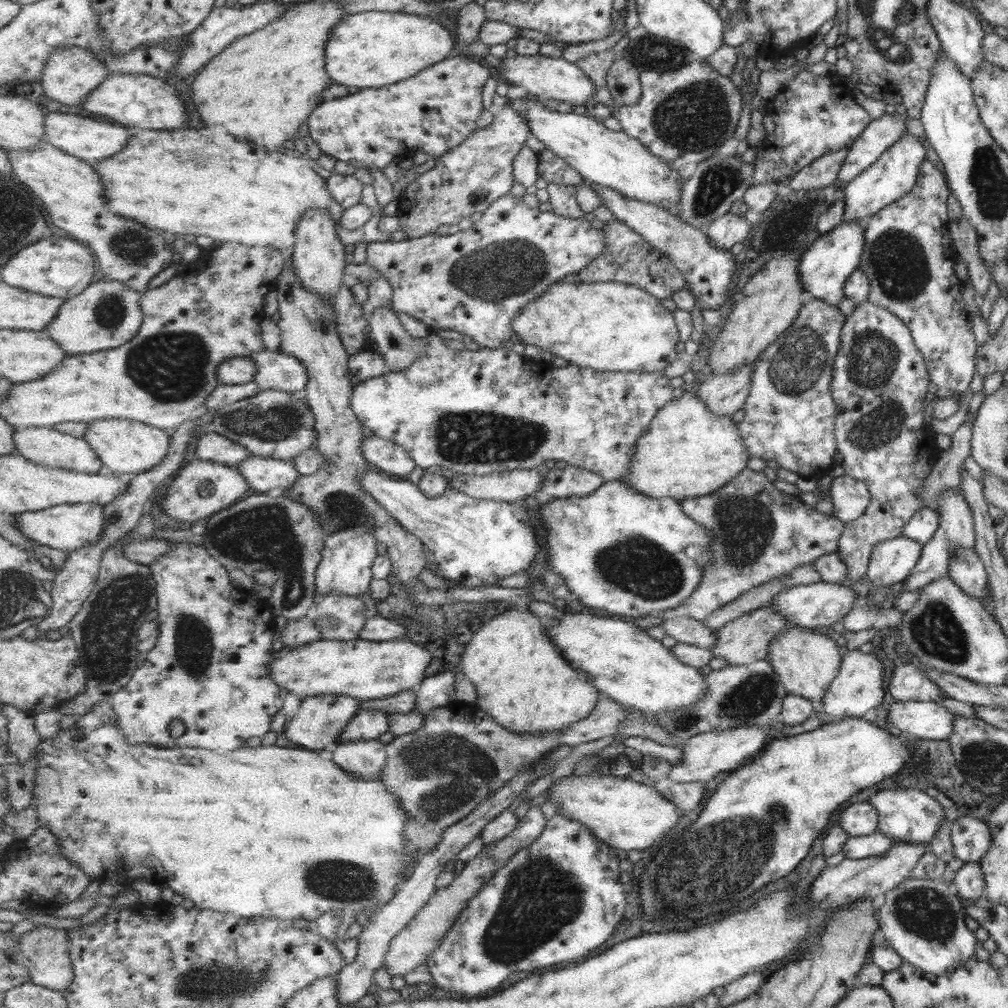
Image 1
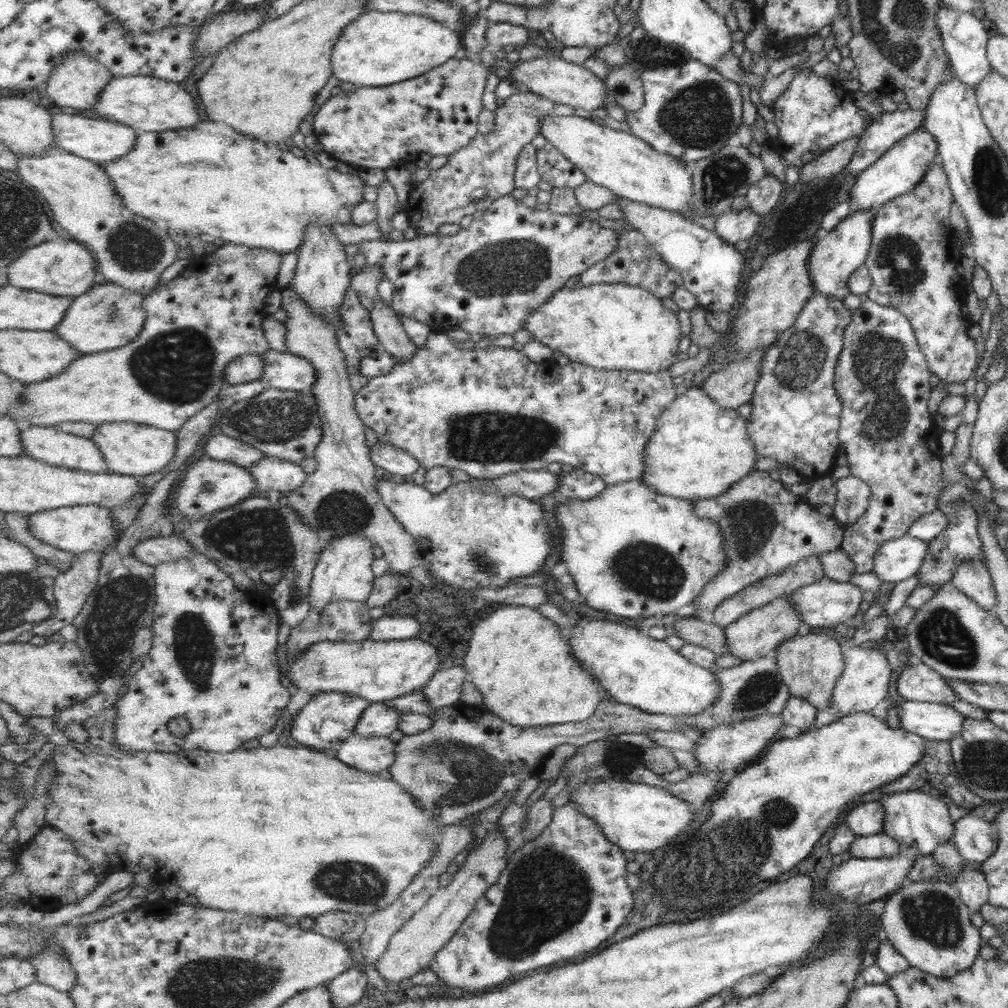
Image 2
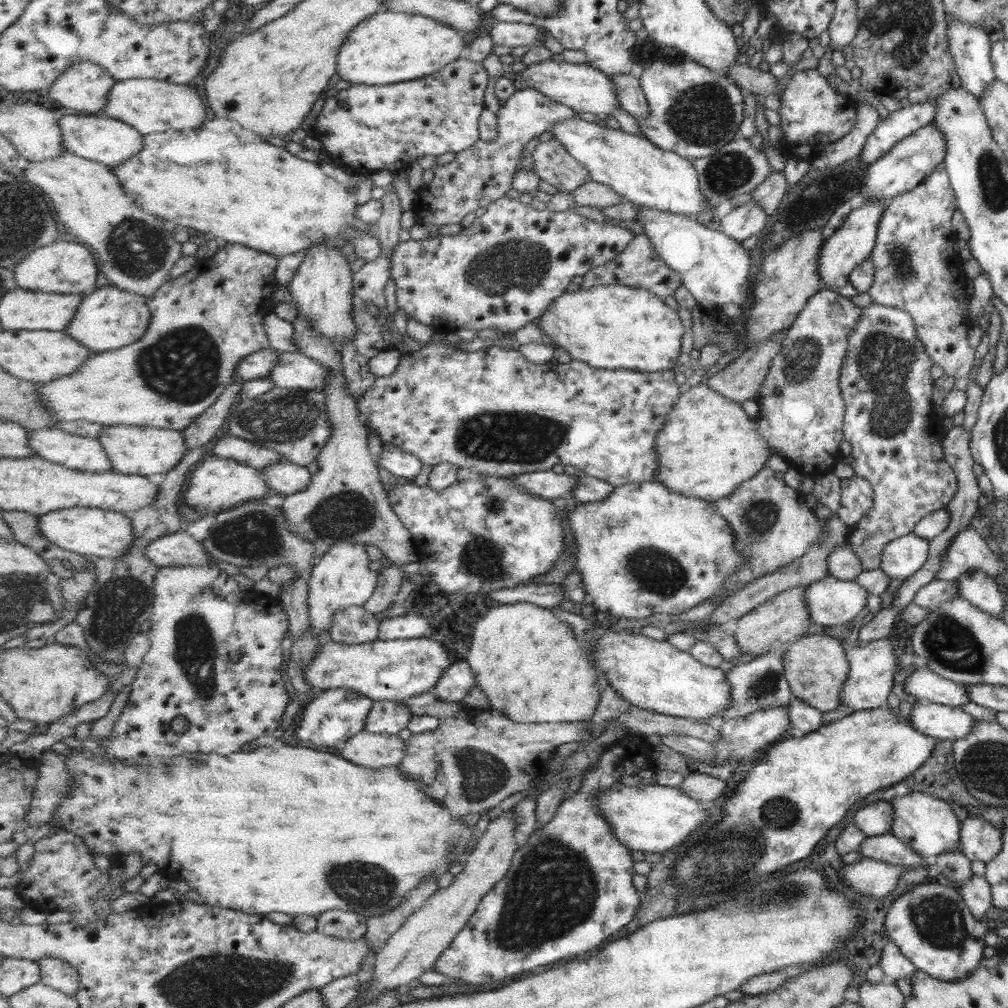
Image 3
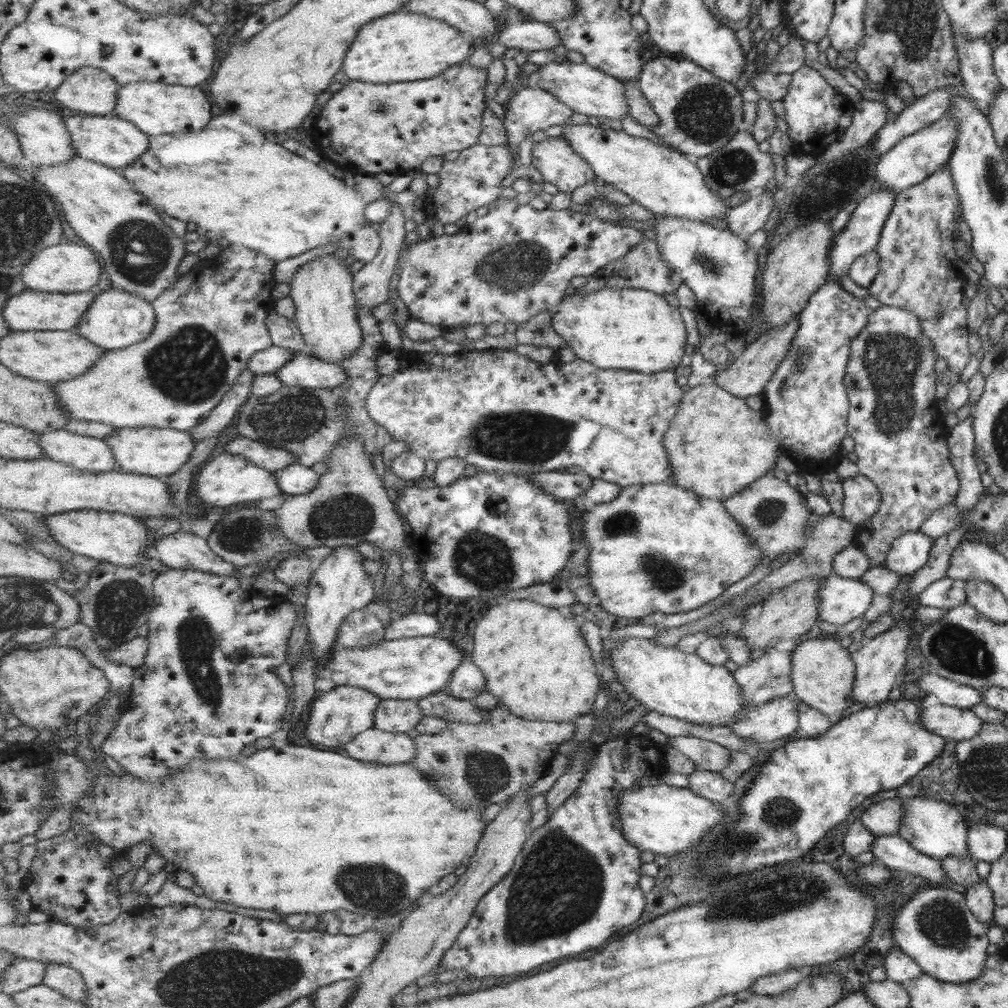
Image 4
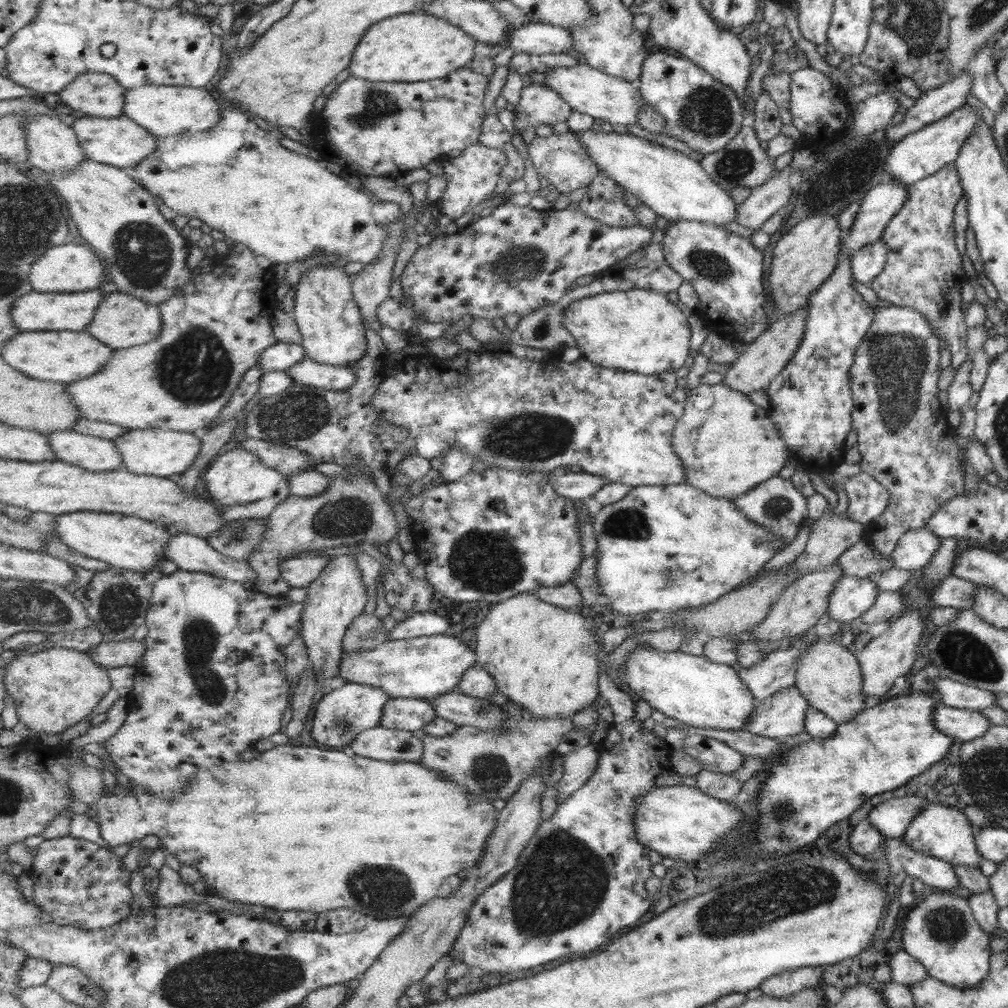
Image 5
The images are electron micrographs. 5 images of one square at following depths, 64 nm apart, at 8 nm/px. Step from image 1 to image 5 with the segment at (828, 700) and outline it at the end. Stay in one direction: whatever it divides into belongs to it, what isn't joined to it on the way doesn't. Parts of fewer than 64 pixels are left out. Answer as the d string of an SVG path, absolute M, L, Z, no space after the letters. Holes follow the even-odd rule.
M919 611L903 613L900 617L889 620L887 630L879 636L871 637L862 650L855 654L862 678L863 696L878 696L880 700L888 697L887 690L891 688L893 680L897 676L904 676L913 666L915 648L922 642L924 630L925 625Z

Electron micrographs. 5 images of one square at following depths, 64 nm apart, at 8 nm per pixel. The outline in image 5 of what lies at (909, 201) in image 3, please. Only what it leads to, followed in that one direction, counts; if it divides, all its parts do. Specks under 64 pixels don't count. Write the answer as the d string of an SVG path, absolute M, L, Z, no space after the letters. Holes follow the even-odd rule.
M953 163L945 164L933 174L916 180L906 188L907 198L904 206L889 219L884 226L880 239L887 248L886 259L881 272L874 276L870 287L879 300L890 302L893 306L912 308L921 313L930 324L932 333L940 339L940 346L949 350L950 366L956 369L967 360L966 324L961 311L960 287L969 281L961 268L961 252L954 243L953 209L962 196L959 177Z

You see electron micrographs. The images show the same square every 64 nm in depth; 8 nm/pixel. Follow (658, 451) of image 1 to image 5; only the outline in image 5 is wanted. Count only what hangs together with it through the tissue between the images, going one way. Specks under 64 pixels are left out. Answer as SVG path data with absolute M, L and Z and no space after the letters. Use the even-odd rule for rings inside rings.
M722 382L699 384L688 391L684 415L673 433L673 448L688 469L688 484L711 497L732 500L777 475L789 458L767 409L753 405L747 394Z

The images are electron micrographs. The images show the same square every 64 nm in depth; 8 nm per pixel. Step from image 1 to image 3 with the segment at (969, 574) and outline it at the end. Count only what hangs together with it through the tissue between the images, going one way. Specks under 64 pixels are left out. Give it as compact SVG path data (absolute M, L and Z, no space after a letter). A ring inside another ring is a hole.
M969 571L956 578L957 592L984 614L1003 618L1004 597L996 582L983 571Z

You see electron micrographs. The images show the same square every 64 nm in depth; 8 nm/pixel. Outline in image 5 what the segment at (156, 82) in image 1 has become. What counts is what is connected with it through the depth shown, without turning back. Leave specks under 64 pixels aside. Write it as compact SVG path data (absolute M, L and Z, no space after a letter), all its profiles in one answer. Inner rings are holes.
M145 85L127 89L124 115L149 129L157 137L173 135L197 135L213 130L221 122L222 111L219 102L205 87L178 87Z

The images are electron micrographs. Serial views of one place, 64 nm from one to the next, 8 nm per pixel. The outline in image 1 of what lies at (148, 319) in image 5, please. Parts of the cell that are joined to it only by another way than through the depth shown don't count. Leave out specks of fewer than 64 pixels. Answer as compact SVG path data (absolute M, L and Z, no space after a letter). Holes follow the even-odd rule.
M117 281L91 284L80 295L66 299L59 315L46 330L69 356L97 351L109 351L131 342L144 323L144 311L140 300L143 294Z

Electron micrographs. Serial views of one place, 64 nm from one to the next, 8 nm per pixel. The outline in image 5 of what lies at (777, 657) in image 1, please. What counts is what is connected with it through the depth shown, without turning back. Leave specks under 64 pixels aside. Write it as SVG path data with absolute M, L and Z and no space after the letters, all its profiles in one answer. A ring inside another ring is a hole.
M833 640L829 642L813 641L802 652L794 672L794 687L808 702L833 722L845 722L863 710L862 678L860 668L847 647Z

